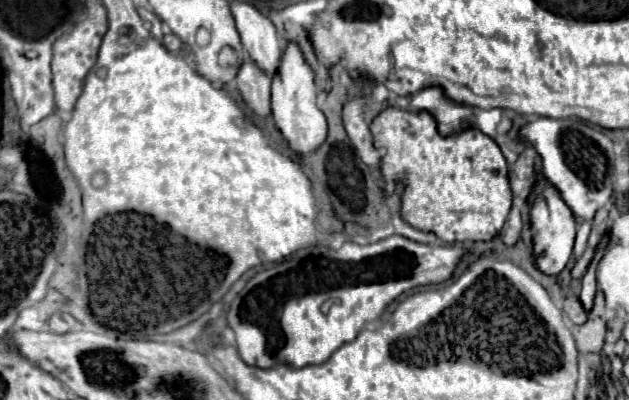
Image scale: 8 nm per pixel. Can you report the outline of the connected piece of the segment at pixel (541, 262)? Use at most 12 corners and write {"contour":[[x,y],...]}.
{"contour":[[548,186],[530,196],[536,264],[556,276],[576,220]]}

